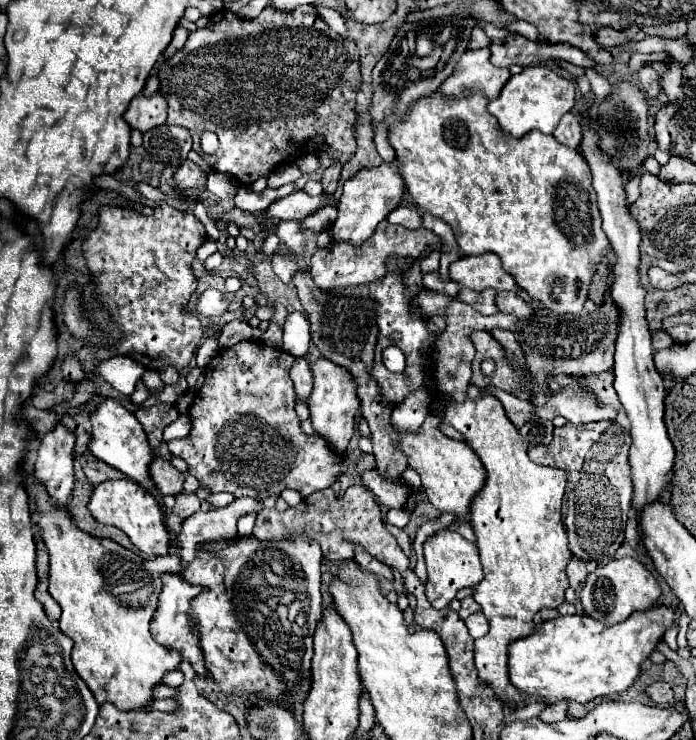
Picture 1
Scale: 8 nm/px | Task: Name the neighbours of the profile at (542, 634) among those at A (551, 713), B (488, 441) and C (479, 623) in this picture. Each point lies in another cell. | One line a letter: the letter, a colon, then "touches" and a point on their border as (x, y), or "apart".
A: touches (559, 701)
B: touches (507, 663)
C: apart

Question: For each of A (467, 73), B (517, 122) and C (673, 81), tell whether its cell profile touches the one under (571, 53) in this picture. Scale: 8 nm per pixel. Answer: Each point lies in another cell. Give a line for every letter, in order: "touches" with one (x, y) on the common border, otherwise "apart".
A: touches (493, 63)
B: touches (532, 65)
C: apart

